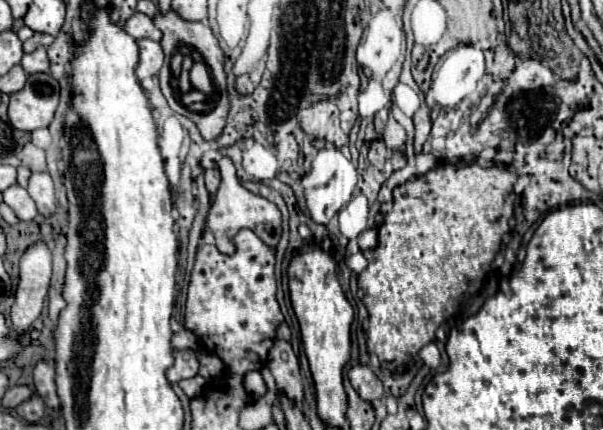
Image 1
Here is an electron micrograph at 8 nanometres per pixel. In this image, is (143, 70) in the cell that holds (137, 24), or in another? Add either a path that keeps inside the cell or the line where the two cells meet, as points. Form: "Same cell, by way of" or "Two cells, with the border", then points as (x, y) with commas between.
Two cells, with the border (137, 41), (140, 41), (140, 39), (151, 39), (152, 41), (160, 42)

